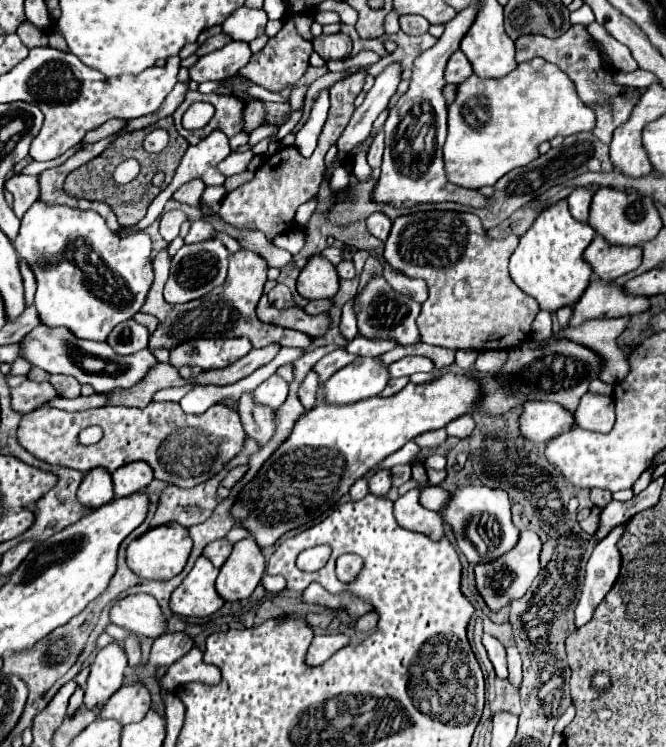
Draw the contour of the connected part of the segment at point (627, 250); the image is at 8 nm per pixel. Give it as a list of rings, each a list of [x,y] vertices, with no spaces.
[[[596,235],[592,245],[584,251],[584,261],[592,265],[592,271],[602,281],[614,281],[640,265],[640,247],[618,247],[606,243],[604,237]]]

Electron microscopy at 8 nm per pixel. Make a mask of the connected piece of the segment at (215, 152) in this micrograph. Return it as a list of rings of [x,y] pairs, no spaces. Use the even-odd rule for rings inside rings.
[[[220,129],[212,131],[208,137],[204,137],[200,143],[190,145],[176,169],[176,175],[172,179],[172,183],[152,201],[152,205],[148,207],[148,213],[142,221],[136,223],[136,229],[146,229],[154,223],[154,219],[162,213],[164,203],[172,197],[172,193],[184,185],[190,179],[202,179],[206,185],[222,185],[225,182],[224,175],[218,173],[216,165],[230,153],[230,145],[228,145],[228,137],[224,133],[220,133]]]

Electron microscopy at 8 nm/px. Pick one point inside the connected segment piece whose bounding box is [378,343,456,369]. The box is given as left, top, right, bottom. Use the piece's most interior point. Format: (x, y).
(441, 357)

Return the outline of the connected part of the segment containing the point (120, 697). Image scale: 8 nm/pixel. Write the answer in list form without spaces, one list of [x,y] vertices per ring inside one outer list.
[[[142,683],[120,687],[110,699],[108,705],[100,711],[102,719],[114,719],[120,725],[136,723],[144,719],[150,709],[150,693]]]

